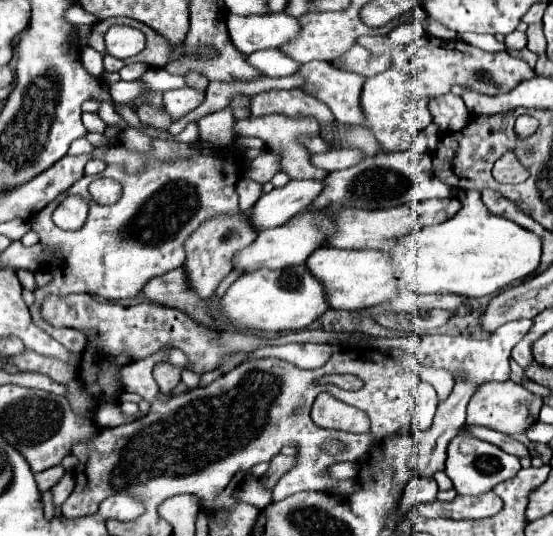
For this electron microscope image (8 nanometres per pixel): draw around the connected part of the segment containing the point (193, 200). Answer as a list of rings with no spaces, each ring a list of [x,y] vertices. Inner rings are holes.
[[[124,128],[118,134],[118,142],[126,144],[126,148],[130,148],[130,152],[138,152],[146,156],[146,166],[144,170],[136,172],[136,174],[128,174],[122,172],[122,168],[118,168],[118,164],[108,164],[106,170],[100,176],[110,176],[116,182],[122,184],[122,198],[112,204],[112,206],[100,206],[96,202],[88,202],[90,204],[90,216],[86,220],[86,224],[76,230],[76,232],[60,232],[60,228],[54,228],[52,222],[52,212],[68,195],[80,194],[82,198],[88,198],[88,184],[96,178],[96,176],[84,176],[82,180],[78,180],[74,186],[70,186],[66,192],[56,196],[46,208],[42,208],[42,212],[34,214],[30,224],[32,230],[38,234],[40,242],[44,244],[44,250],[50,252],[52,256],[48,258],[44,270],[52,274],[50,284],[38,288],[34,292],[34,304],[30,306],[30,316],[34,320],[34,324],[38,328],[42,328],[46,334],[50,334],[54,340],[58,340],[62,346],[72,352],[82,352],[87,344],[86,335],[77,329],[70,328],[52,328],[42,316],[40,316],[40,304],[48,294],[72,294],[72,292],[86,292],[92,296],[102,296],[106,300],[120,300],[120,298],[134,298],[140,294],[142,286],[160,274],[166,274],[168,270],[174,270],[178,266],[184,264],[184,240],[192,234],[192,230],[196,230],[202,222],[214,218],[214,216],[234,216],[238,214],[238,194],[236,194],[236,182],[240,178],[240,164],[238,164],[238,154],[234,150],[222,150],[218,154],[224,156],[206,156],[206,154],[196,154],[190,158],[176,158],[170,162],[158,160],[152,156],[154,148],[152,148],[152,138],[146,136],[142,130],[138,128]]]

